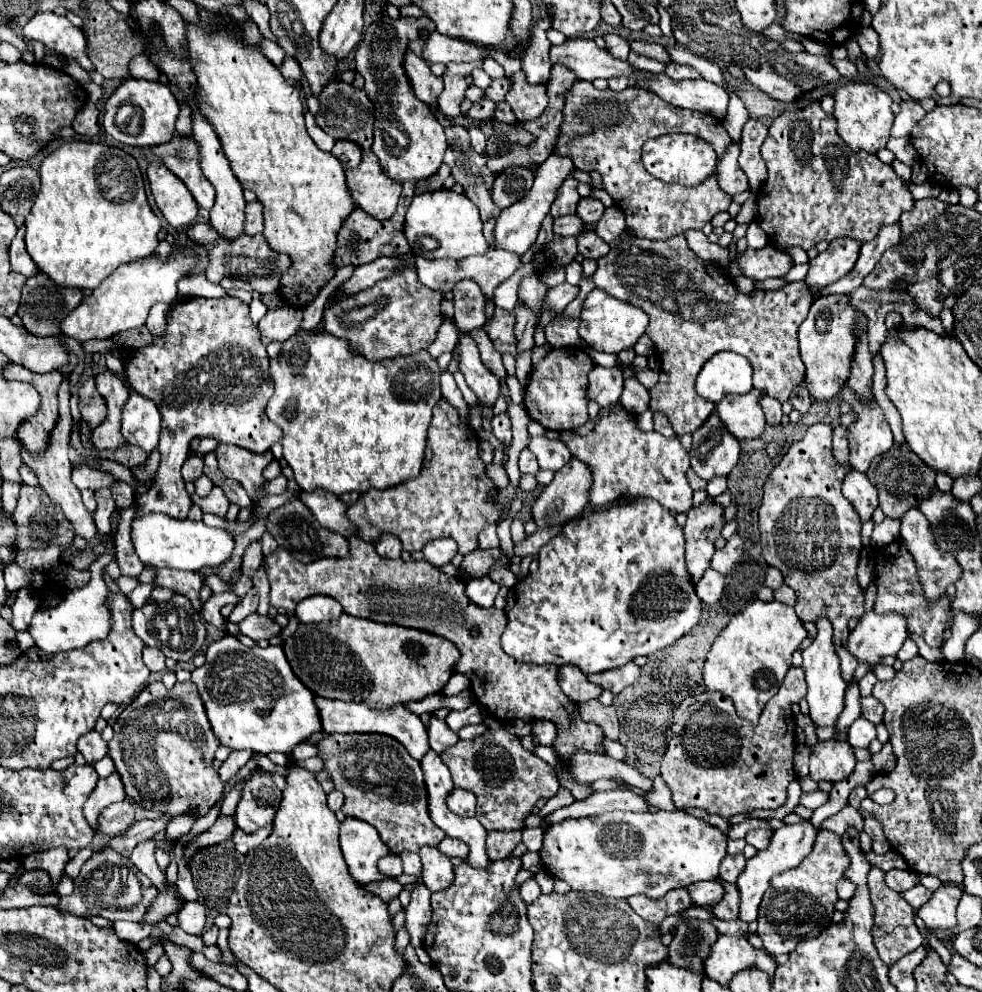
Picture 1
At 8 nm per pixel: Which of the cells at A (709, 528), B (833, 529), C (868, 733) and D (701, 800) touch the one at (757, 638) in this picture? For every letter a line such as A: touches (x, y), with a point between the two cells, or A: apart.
A: apart
B: touches (796, 616)
C: apart
D: touches (734, 704)

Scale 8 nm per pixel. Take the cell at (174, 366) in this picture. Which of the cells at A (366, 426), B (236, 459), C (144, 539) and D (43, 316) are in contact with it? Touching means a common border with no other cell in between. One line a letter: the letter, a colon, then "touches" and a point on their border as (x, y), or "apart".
A: touches (268, 402)
B: touches (245, 447)
C: touches (162, 513)
D: apart

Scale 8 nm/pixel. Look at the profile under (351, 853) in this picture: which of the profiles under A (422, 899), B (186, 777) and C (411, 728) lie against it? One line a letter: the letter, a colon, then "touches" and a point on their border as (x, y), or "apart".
A: apart
B: apart
C: apart

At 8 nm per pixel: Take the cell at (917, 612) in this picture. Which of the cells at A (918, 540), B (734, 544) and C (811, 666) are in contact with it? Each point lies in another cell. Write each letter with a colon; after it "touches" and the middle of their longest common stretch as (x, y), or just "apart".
A: touches (920, 580)
B: apart
C: apart

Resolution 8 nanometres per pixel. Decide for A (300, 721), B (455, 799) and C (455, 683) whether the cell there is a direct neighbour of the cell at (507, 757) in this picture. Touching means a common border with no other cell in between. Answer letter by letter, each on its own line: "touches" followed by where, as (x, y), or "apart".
A: apart
B: touches (473, 794)
C: apart

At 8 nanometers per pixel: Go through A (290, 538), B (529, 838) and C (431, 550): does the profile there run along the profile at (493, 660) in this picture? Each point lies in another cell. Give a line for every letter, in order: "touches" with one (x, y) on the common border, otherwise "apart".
A: touches (316, 559)
B: apart
C: touches (431, 563)

